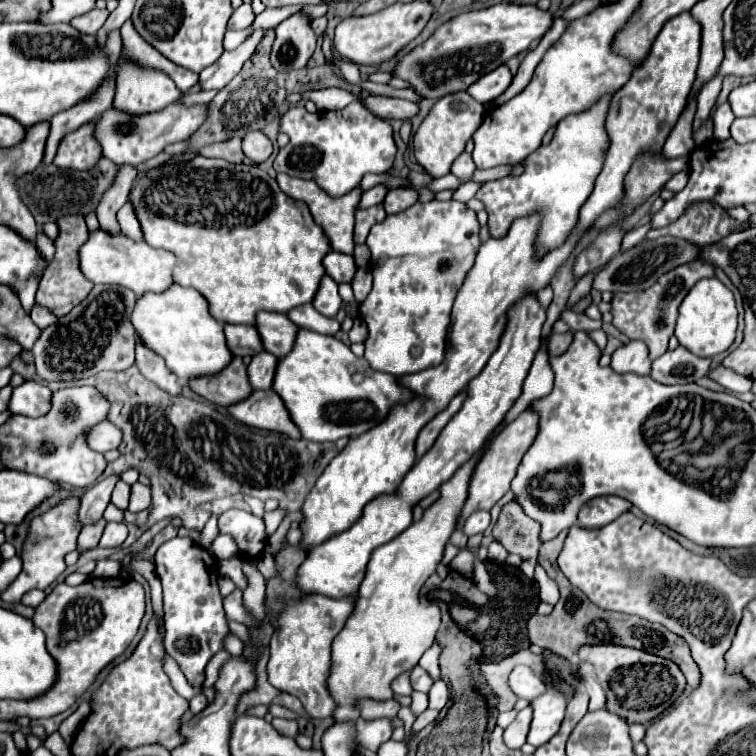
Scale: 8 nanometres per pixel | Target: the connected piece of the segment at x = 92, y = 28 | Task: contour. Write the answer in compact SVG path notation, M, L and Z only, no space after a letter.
M92 8L90 12L86 12L86 14L82 14L82 16L72 18L72 20L70 20L70 24L72 24L76 30L84 32L84 34L96 34L96 32L104 26L106 18L108 18L108 10Z

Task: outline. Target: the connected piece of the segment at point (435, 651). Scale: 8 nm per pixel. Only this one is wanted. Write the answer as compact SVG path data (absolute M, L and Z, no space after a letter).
M434 642L434 644L424 652L424 656L422 656L422 660L420 660L420 666L422 666L424 670L428 670L430 676L438 678L438 676L440 676L438 660L440 660L440 646L438 646L438 642Z

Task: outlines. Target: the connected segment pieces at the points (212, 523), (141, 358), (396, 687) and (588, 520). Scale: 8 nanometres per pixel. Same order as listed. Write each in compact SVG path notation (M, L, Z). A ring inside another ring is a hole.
M212 515L200 533L200 543L208 549L218 534L218 516Z
M136 338L136 366L138 366L138 370L142 372L144 378L154 382L162 390L172 392L172 394L182 392L182 386L180 386L180 380L176 378L176 374L140 338Z
M402 672L394 682L392 682L392 692L396 696L410 696L412 686L410 686L410 672Z
M600 496L584 504L578 516L578 524L584 528L602 528L628 512L632 508L632 502L620 498L620 496Z

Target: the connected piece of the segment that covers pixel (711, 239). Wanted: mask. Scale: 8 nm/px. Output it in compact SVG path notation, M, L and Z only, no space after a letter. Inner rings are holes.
M704 202L692 206L680 220L676 220L676 224L670 224L666 228L656 228L646 238L652 240L658 236L678 236L698 248L704 248L716 244L718 240L730 236L732 232L740 232L744 224L746 222L732 218L724 208Z

